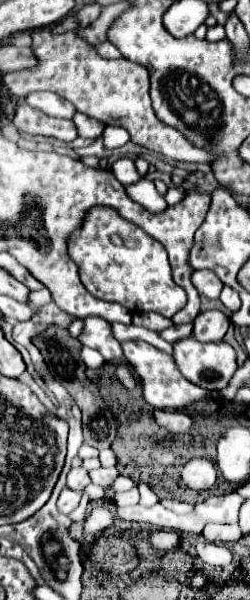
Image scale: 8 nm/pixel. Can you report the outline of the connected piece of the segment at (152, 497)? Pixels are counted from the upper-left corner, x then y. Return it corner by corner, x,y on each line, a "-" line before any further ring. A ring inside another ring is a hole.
139,483
137,487
140,493
139,504
146,507
151,507
160,501
158,496
153,492
149,485
145,483

